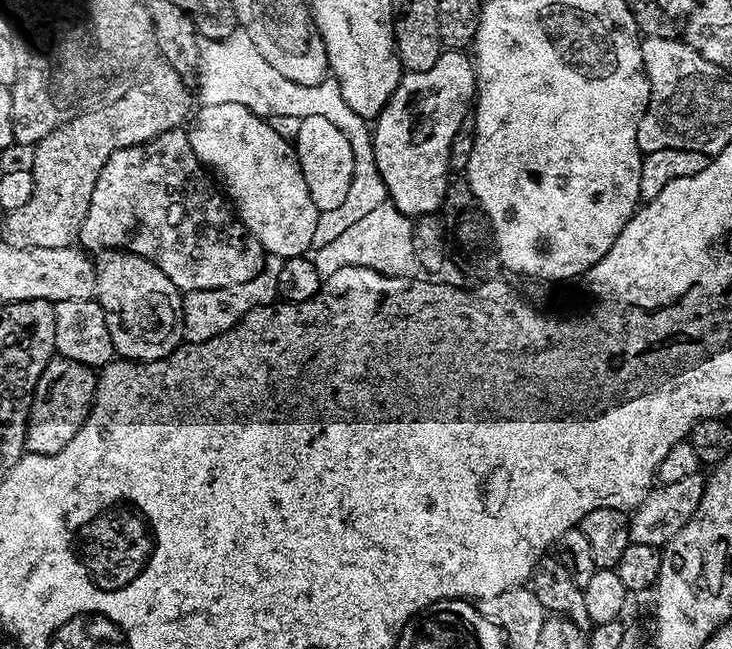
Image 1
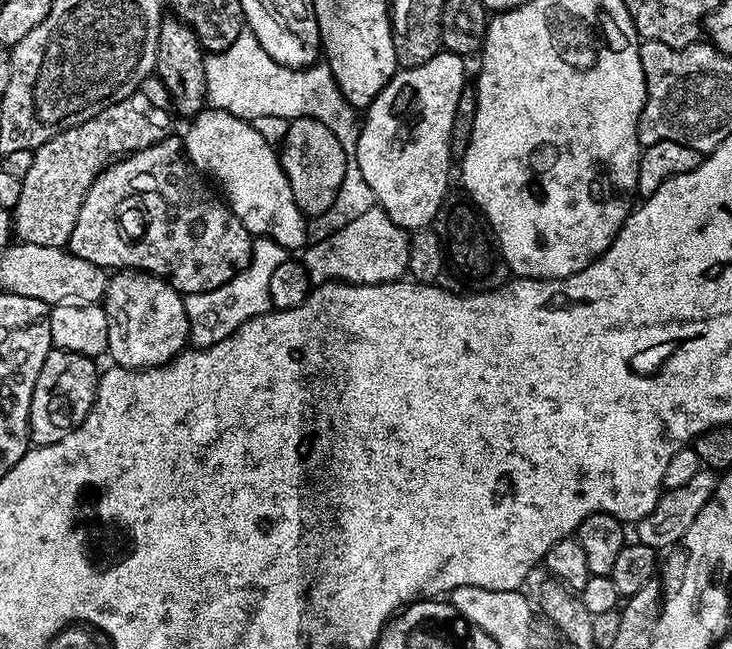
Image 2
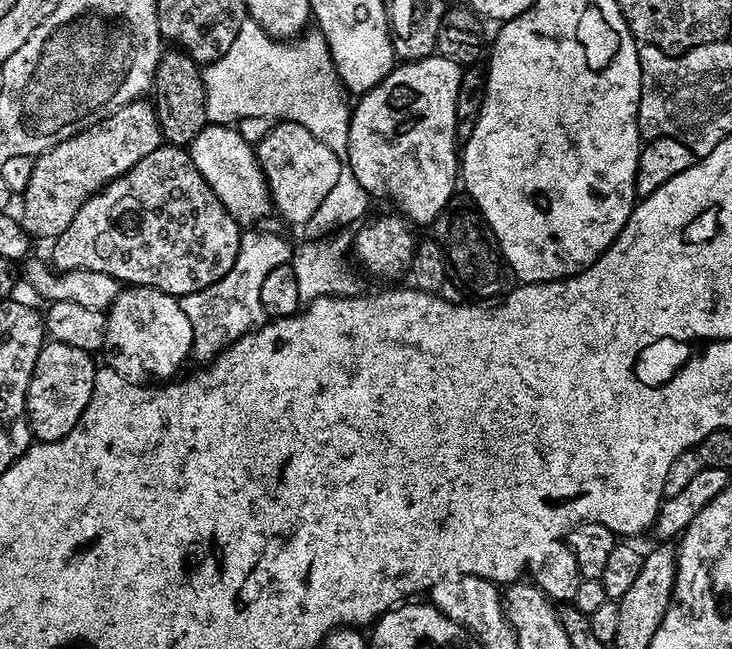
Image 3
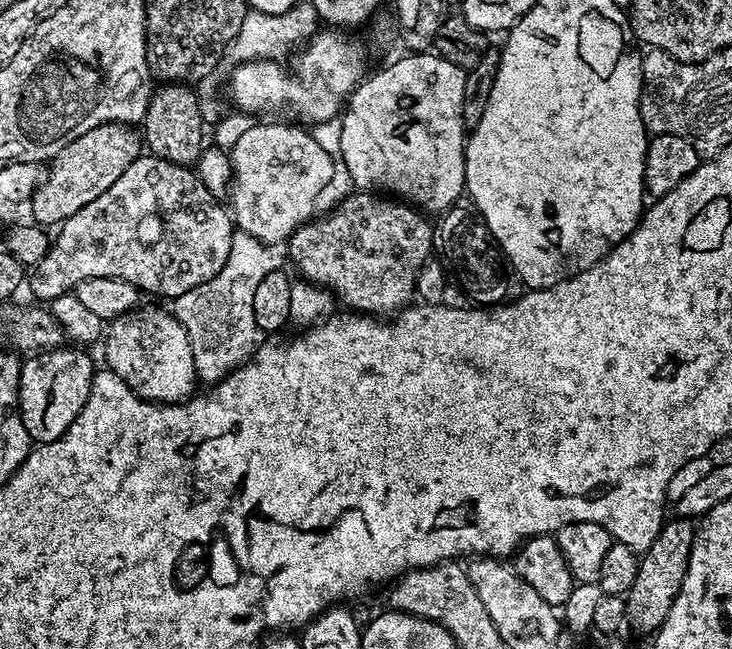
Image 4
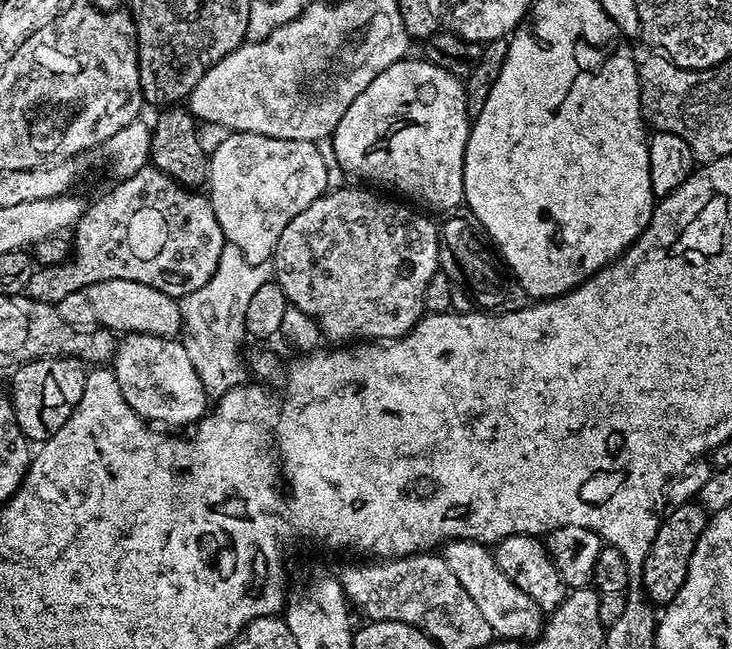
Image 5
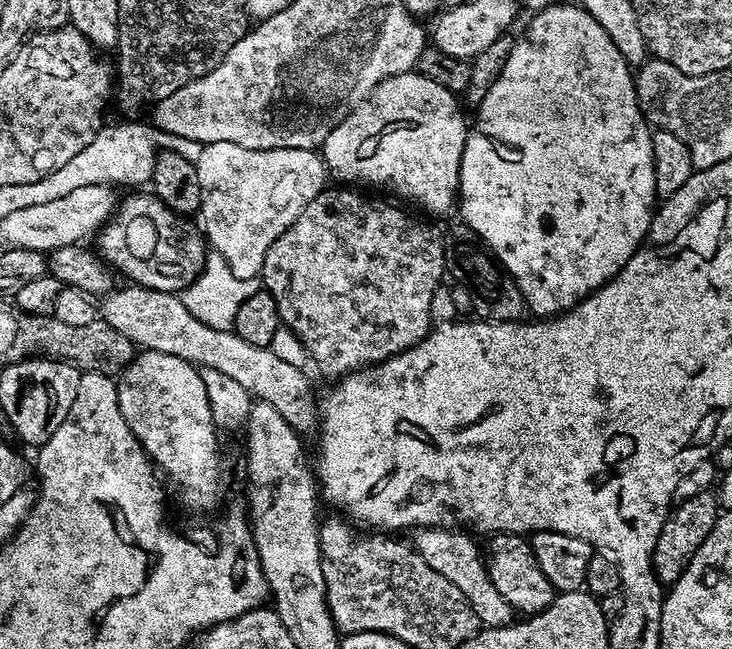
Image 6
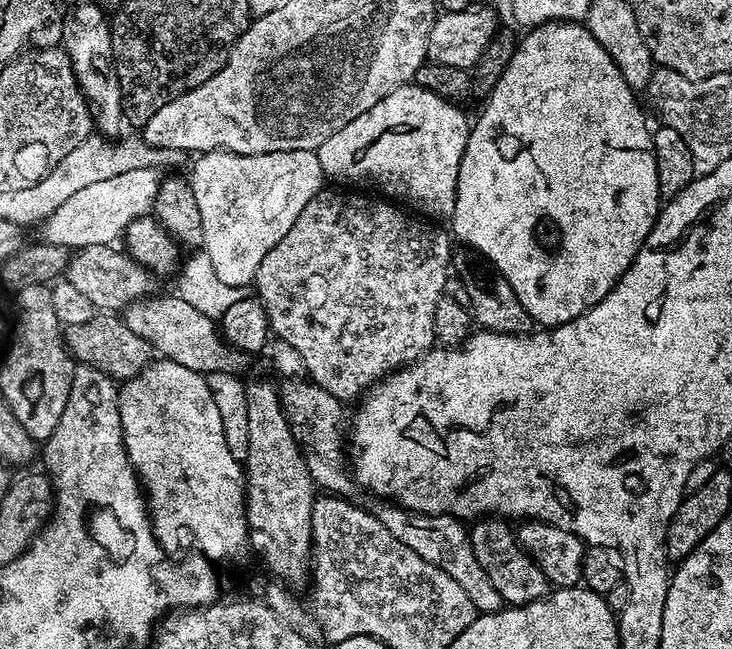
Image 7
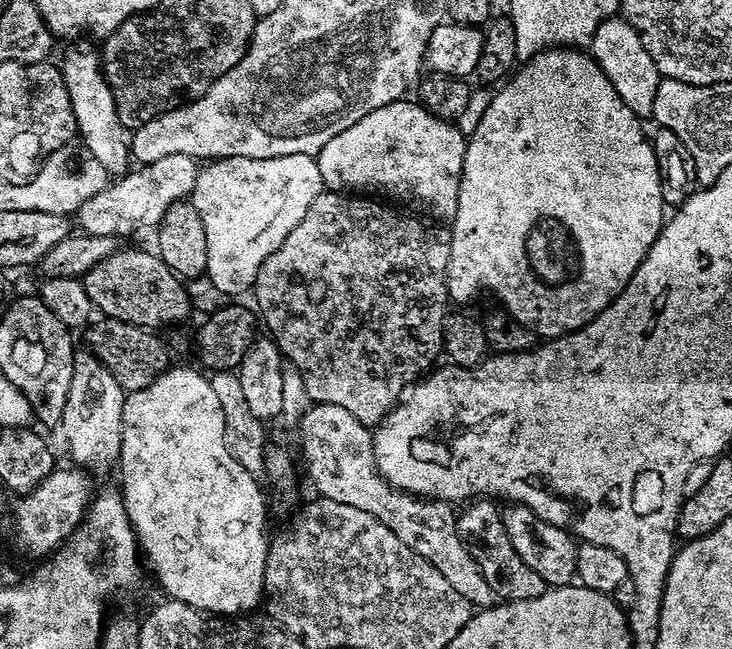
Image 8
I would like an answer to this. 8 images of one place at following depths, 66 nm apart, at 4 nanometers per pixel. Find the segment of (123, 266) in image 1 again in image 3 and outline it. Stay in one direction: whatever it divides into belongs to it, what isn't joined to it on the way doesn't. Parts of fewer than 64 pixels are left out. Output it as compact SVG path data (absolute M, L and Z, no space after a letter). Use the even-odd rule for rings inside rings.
M139 286L121 287L118 298L106 309L106 338L102 349L107 367L113 368L131 384L151 385L153 381L164 382L175 377L184 359L192 356L192 331L190 321L186 319L186 310L180 308L180 301L175 296L166 294L157 288L142 288Z

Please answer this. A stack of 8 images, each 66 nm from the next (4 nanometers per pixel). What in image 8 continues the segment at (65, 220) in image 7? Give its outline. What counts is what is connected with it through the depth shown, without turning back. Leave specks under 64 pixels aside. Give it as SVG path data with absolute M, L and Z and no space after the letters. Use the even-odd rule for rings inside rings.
M166 154L158 162L136 166L94 194L80 208L78 219L89 236L123 238L139 228L155 229L172 203L191 197L200 173L197 161L186 154Z

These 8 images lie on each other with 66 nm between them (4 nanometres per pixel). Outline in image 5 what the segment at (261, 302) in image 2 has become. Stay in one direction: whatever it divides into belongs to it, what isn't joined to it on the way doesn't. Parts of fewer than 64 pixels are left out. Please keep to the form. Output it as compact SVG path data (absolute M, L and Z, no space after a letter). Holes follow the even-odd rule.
M225 243L222 258L206 286L198 286L179 301L183 331L188 332L186 347L190 362L194 362L204 391L219 398L231 388L241 387L249 379L245 353L240 353L246 341L246 305L258 286L269 279L267 263L252 264L238 246Z

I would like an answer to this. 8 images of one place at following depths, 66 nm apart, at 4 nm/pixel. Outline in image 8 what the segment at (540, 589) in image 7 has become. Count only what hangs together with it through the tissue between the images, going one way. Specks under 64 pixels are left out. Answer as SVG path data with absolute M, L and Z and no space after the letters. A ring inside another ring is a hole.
M476 498L467 505L468 508L456 517L456 533L462 538L462 546L470 550L470 558L482 570L482 578L486 578L486 586L490 586L493 597L501 601L529 600L538 598L538 594L547 592L550 585L538 573L530 570L522 558L518 558L518 550L510 542L510 534L506 534L503 515L496 512L497 505L488 498Z

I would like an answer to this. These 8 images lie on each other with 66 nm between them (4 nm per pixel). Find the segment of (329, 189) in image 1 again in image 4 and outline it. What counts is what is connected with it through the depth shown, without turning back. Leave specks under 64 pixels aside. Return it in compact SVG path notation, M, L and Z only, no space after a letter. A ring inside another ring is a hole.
M295 123L292 124L256 124L253 128L246 129L245 132L237 138L236 145L230 148L230 159L232 162L232 183L230 185L232 204L230 203L230 215L234 221L235 227L239 229L239 231L250 234L254 238L258 238L264 244L283 245L288 237L291 236L300 225L308 223L310 217L317 211L315 208L320 200L322 190L325 186L331 184L334 179L334 173L332 173L334 158L330 154L326 154L326 150L322 150L322 146L318 146L318 142L314 142L311 131L305 130L305 132L303 132L302 129L295 128L295 126L300 126L297 126Z

